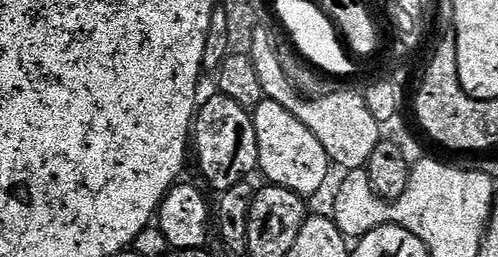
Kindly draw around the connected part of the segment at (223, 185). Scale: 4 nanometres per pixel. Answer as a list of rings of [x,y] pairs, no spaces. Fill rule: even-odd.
[[[213,94],[204,105],[199,105],[194,116],[194,152],[200,163],[200,172],[216,194],[235,189],[243,176],[258,168],[256,131],[249,109],[243,108],[227,97]]]

